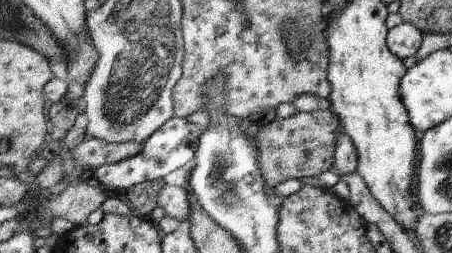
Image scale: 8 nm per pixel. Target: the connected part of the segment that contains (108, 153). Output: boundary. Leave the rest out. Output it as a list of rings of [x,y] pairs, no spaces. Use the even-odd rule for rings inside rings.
[[[87,138],[71,152],[77,158],[77,172],[83,169],[96,169],[105,164],[114,164],[128,157],[137,155],[142,150],[142,143],[128,141],[110,146],[105,140]]]

